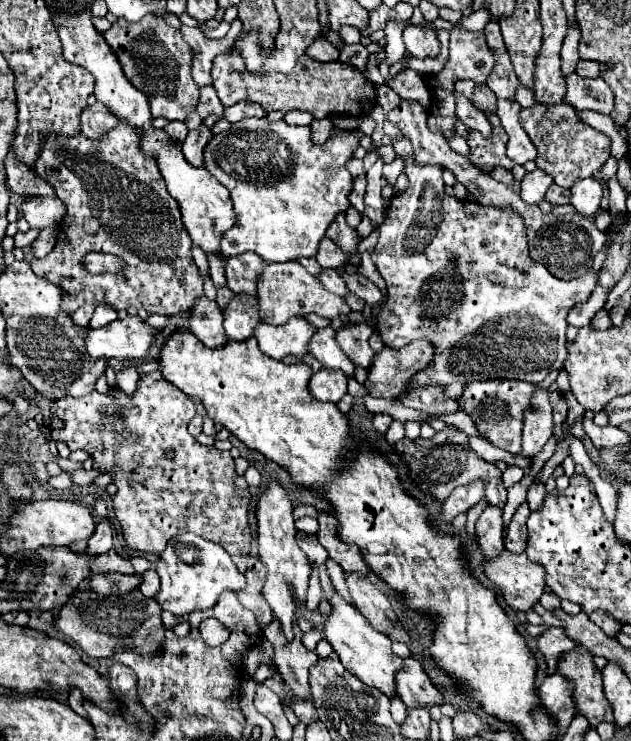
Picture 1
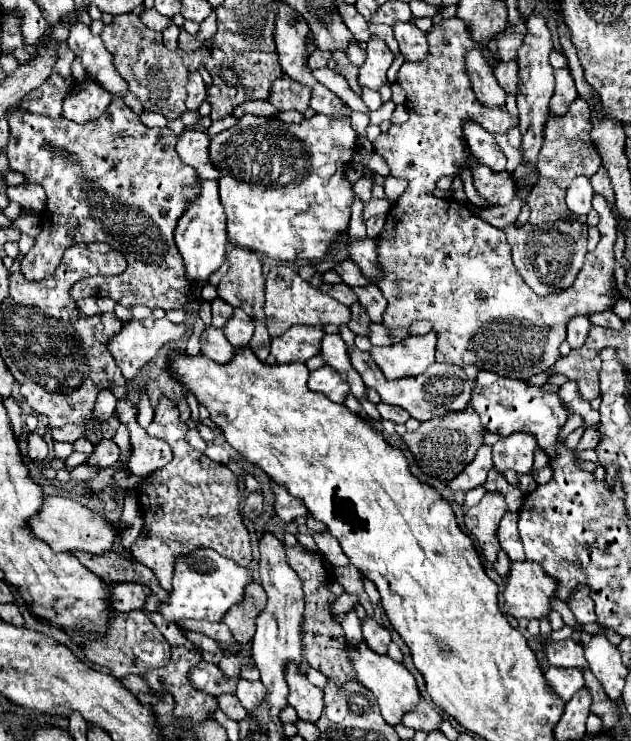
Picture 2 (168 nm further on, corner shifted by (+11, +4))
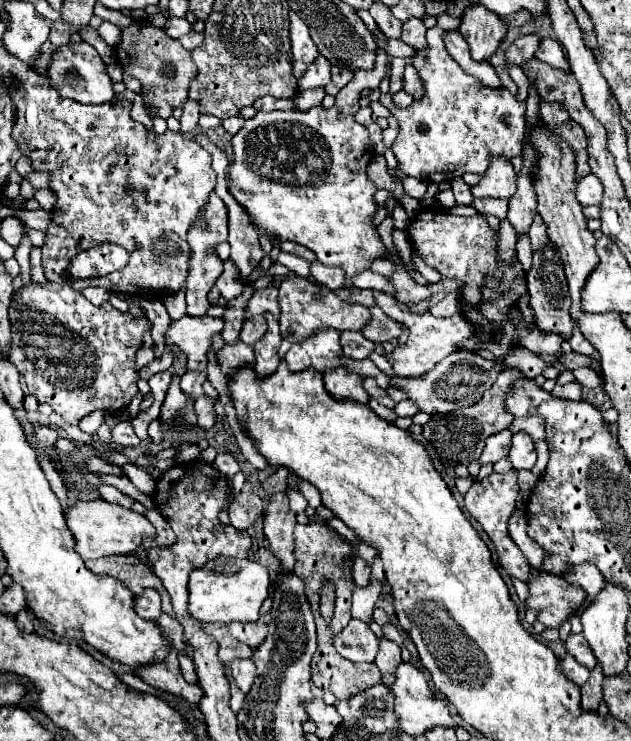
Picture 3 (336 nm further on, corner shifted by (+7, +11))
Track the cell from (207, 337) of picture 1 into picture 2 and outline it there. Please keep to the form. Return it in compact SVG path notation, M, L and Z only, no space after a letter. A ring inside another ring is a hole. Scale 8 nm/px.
M214 325L204 329L204 333L200 335L200 345L202 345L202 355L218 363L228 363L234 355L234 347L228 343L224 333Z

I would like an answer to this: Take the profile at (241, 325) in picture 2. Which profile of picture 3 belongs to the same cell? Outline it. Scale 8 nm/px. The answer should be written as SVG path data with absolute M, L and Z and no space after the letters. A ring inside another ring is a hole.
M258 316L258 318L252 318L252 320L246 320L244 326L242 326L242 332L240 332L240 340L244 344L254 344L256 340L260 340L266 332L268 324L266 324L266 318L264 316Z

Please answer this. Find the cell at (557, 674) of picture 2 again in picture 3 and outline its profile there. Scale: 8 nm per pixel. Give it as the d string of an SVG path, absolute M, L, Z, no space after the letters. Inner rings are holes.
M568 654L566 658L562 658L560 668L562 668L562 672L564 672L572 682L576 682L578 686L582 686L582 684L588 680L588 676L590 676L590 670L584 668L582 664L578 664L576 658L570 656L570 654Z

